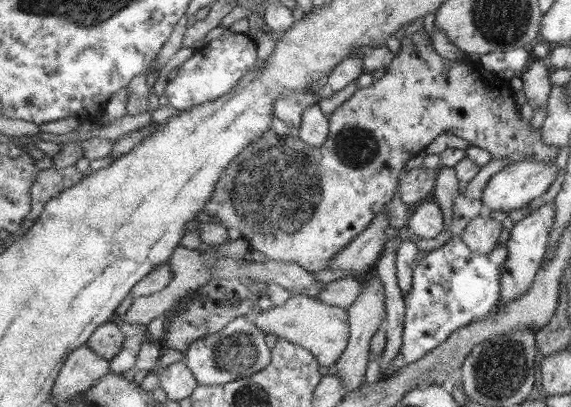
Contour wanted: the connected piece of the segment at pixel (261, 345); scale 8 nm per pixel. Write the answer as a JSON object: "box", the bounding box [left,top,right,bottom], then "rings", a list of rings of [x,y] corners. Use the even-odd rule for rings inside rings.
{"box":[186,315,273,385],"rings":[[[245,315],[230,322],[221,332],[197,339],[190,345],[186,361],[201,385],[227,385],[269,367],[273,362],[273,349],[267,344],[265,330]]]}

